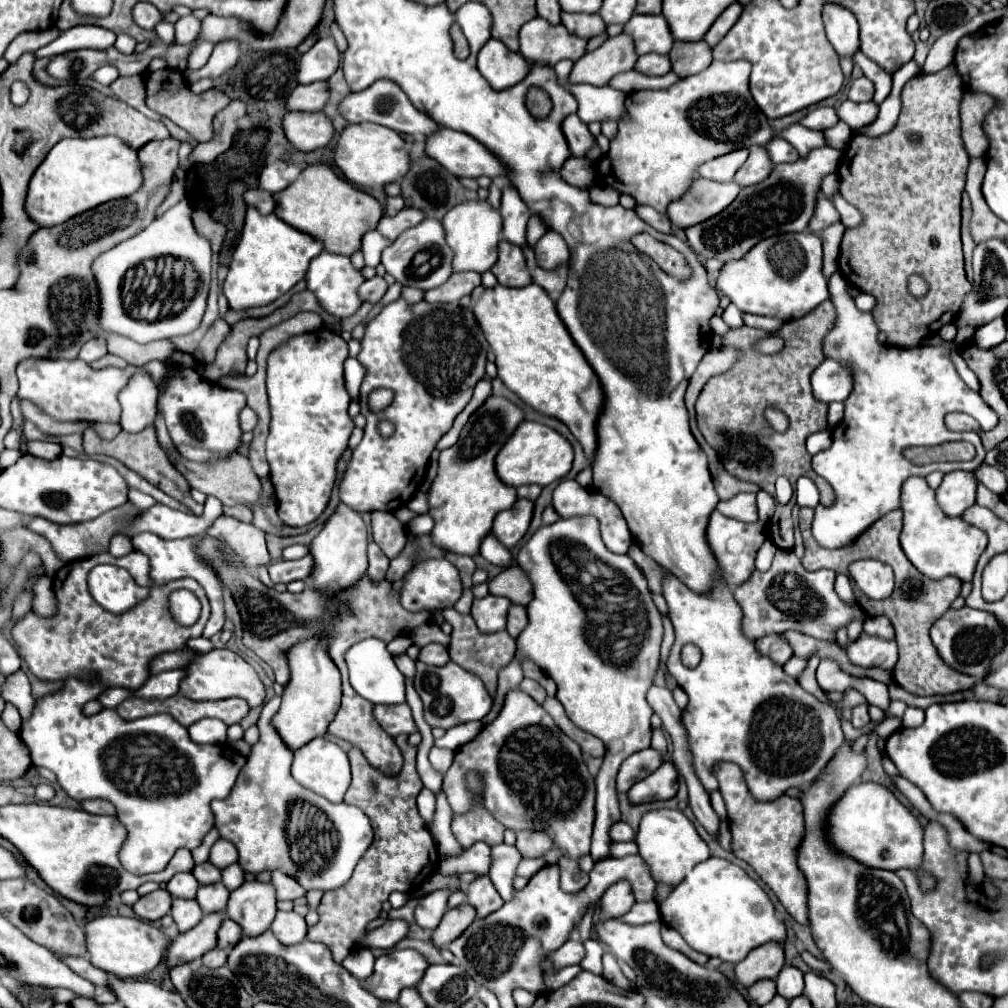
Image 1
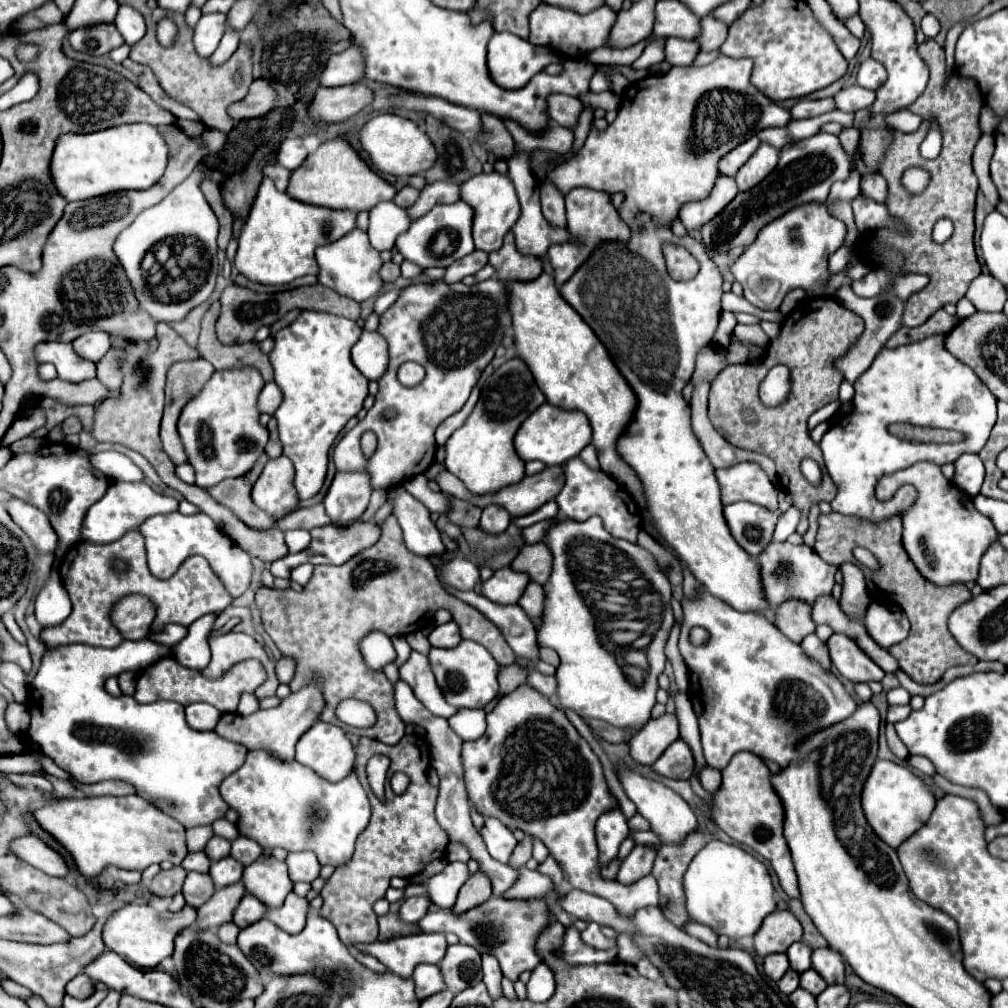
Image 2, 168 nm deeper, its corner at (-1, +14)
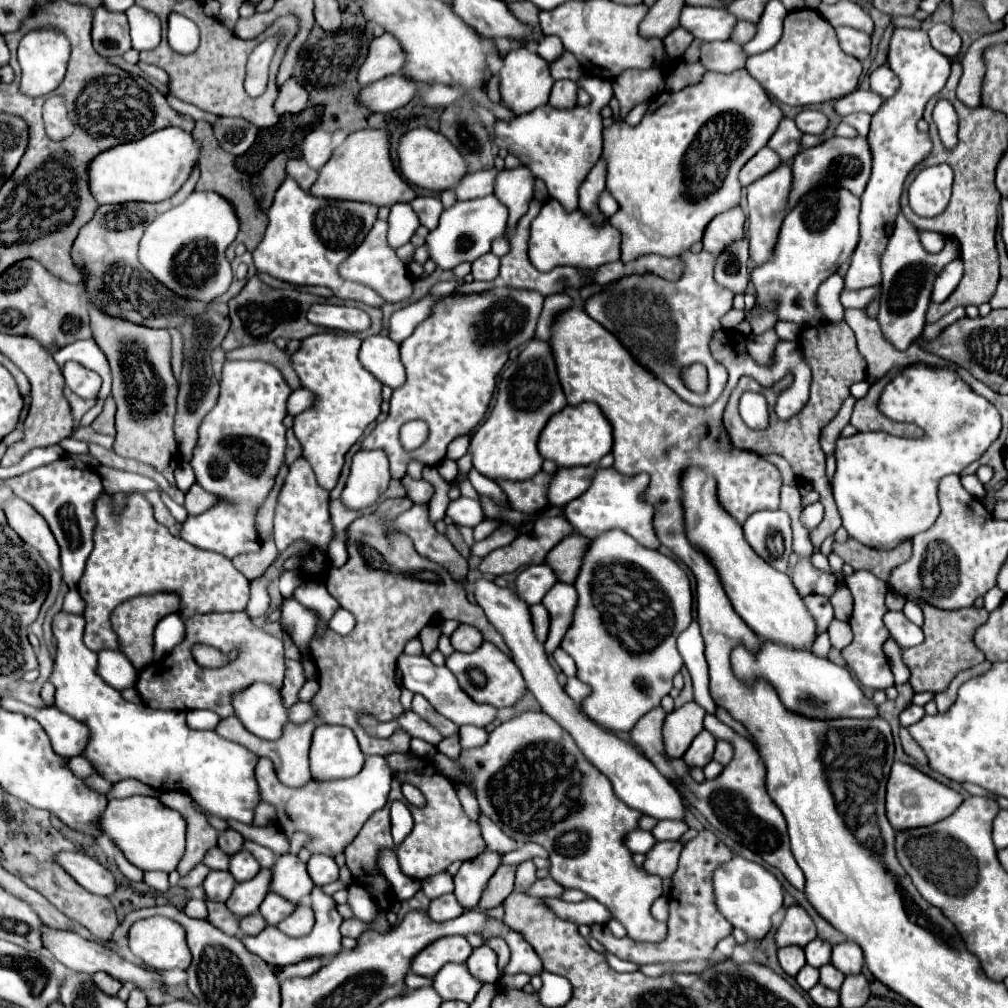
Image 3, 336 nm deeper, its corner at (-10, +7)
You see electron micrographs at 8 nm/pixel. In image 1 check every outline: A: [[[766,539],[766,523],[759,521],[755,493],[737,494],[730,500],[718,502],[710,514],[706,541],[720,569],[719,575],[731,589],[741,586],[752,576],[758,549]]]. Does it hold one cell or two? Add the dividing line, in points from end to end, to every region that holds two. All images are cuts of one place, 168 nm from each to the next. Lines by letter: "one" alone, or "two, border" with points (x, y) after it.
A: two, border (716, 509), (739, 521), (747, 523), (758, 521)

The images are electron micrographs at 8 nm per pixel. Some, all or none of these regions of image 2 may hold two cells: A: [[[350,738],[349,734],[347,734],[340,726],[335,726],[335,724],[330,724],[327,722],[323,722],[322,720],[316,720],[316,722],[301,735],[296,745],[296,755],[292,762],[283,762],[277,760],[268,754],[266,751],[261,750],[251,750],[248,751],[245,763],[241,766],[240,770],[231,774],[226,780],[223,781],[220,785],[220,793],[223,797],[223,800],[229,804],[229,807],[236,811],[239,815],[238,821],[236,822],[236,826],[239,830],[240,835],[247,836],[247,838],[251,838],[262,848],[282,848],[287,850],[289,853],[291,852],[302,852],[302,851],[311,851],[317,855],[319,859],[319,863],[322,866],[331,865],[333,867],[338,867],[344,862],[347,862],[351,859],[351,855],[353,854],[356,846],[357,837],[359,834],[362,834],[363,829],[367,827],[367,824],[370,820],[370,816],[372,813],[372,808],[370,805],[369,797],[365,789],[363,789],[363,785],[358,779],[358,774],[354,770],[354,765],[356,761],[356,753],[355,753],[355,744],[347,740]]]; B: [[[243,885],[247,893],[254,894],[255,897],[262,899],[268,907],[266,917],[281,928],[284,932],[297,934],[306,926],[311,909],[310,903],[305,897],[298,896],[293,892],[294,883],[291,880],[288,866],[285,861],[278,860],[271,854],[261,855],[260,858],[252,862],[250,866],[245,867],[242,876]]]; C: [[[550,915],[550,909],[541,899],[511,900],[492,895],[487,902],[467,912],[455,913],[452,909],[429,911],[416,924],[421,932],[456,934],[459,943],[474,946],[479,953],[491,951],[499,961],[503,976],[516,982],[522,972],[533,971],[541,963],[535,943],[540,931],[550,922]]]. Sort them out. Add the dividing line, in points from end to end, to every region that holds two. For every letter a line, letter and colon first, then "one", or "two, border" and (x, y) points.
A: two, border (294, 759), (311, 767), (331, 781), (338, 781), (353, 770)
B: two, border (292, 891), (284, 898), (280, 905), (268, 909)
C: one

